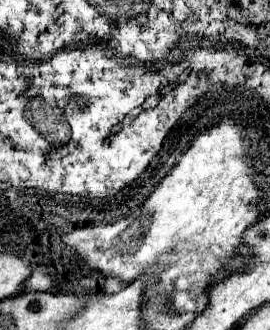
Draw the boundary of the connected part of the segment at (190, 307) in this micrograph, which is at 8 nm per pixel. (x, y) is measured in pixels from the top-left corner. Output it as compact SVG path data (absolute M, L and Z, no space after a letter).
M185 291L173 293L173 301L171 303L173 303L173 309L179 311L179 313L183 313L183 311L195 311L197 309L195 299L189 293L185 293Z

